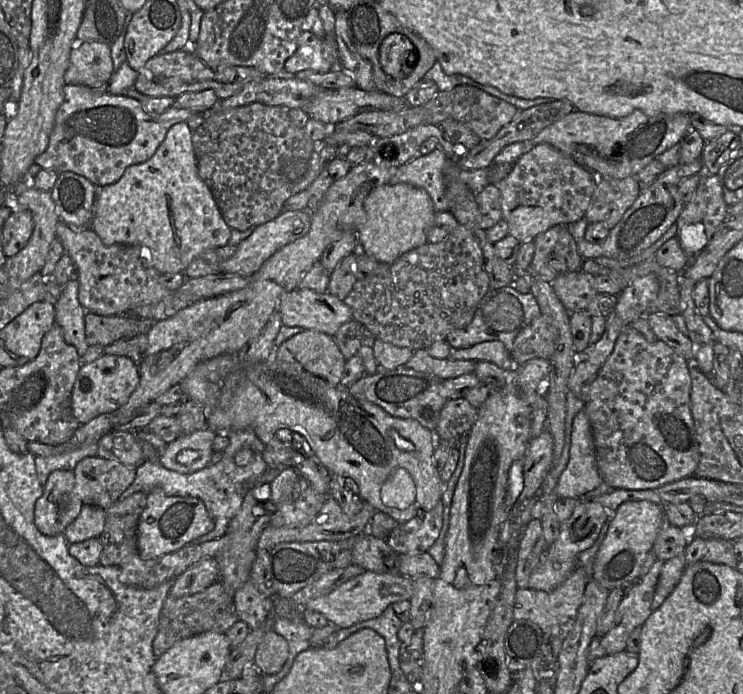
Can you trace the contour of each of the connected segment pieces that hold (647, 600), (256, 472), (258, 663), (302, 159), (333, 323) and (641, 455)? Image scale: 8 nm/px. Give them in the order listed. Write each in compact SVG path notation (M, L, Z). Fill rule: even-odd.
M656 560L645 576L625 590L614 622L602 637L607 654L625 651L632 631L642 626L652 613L651 604L663 565L663 561Z
M250 429L232 430L225 433L229 438L229 444L219 461L210 463L207 467L192 474L182 474L163 467L158 461L144 461L135 470L135 478L129 487L121 493L118 501L124 500L135 492L149 493L154 488L160 488L168 496L194 497L200 499L214 522L212 531L200 536L195 543L203 543L215 540L226 534L228 525L241 507L246 492L254 485L257 479L267 470L267 464L263 460L262 452L265 445ZM241 448L249 448L253 455L246 466L237 466L234 462L235 453Z
M268 629L257 647L253 663L262 675L273 675L281 670L287 657L286 640L273 629Z
M251 103L245 106L236 107L228 110L212 109L204 115L203 123L192 131L192 145L197 162L198 176L211 191L216 205L223 217L224 222L230 229L245 231L255 228L277 217L283 210L284 203L291 196L306 190L310 184L319 176L320 172L327 165L328 161L318 155L318 145L314 143L302 128L296 127L290 120L287 110L280 106L268 106L260 103Z
M294 289L284 294L278 303L282 325L314 330L333 336L345 322L352 318L344 301L325 292Z
M631 325L622 329L585 402L604 484L647 490L694 476L700 455L690 407L689 365L663 341L649 342Z

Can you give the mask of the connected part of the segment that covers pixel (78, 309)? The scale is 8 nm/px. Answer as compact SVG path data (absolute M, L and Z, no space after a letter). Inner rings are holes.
M68 280L61 287L61 295L55 303L54 311L55 323L61 327L65 342L76 348L79 357L83 356L89 345L85 338L86 310L78 300L77 280Z

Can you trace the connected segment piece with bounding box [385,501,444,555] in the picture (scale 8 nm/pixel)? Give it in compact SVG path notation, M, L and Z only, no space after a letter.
M439 503L424 516L398 523L385 539L399 555L417 555L428 551L438 538L443 525L444 506Z

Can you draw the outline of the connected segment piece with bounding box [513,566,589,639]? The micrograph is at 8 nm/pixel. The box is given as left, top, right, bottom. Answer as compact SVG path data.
M576 566L571 575L553 591L518 588L513 609L514 620L529 620L537 624L544 635L565 639L574 627L588 580L585 570Z

